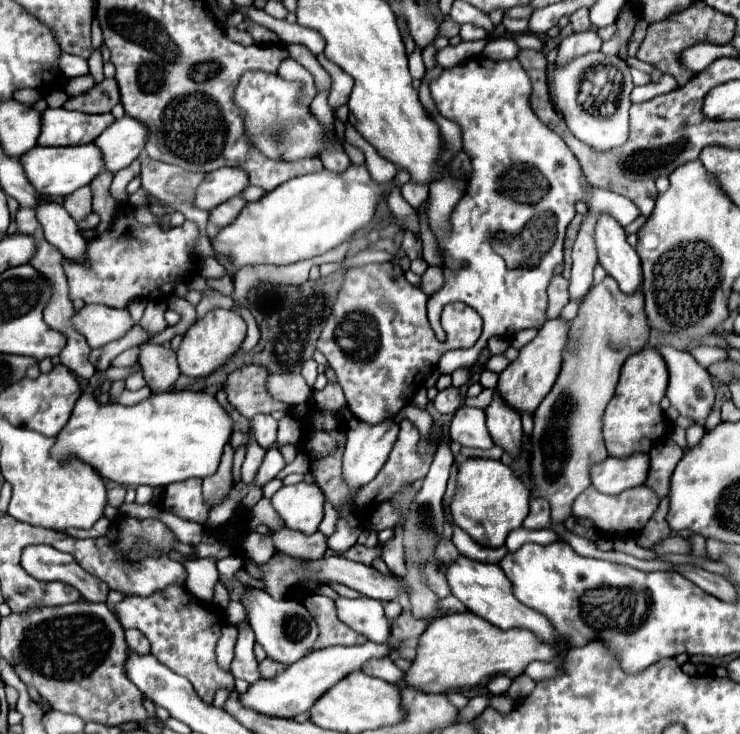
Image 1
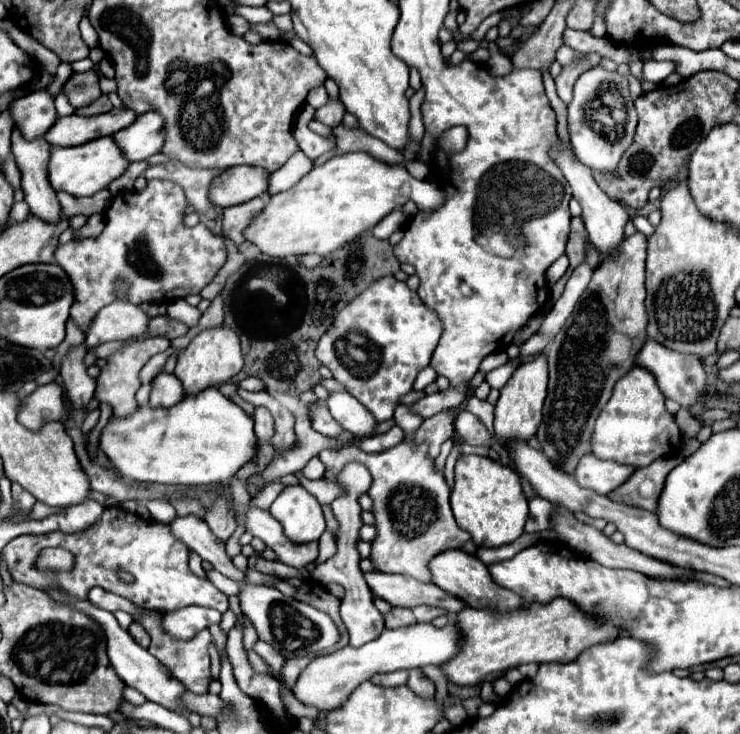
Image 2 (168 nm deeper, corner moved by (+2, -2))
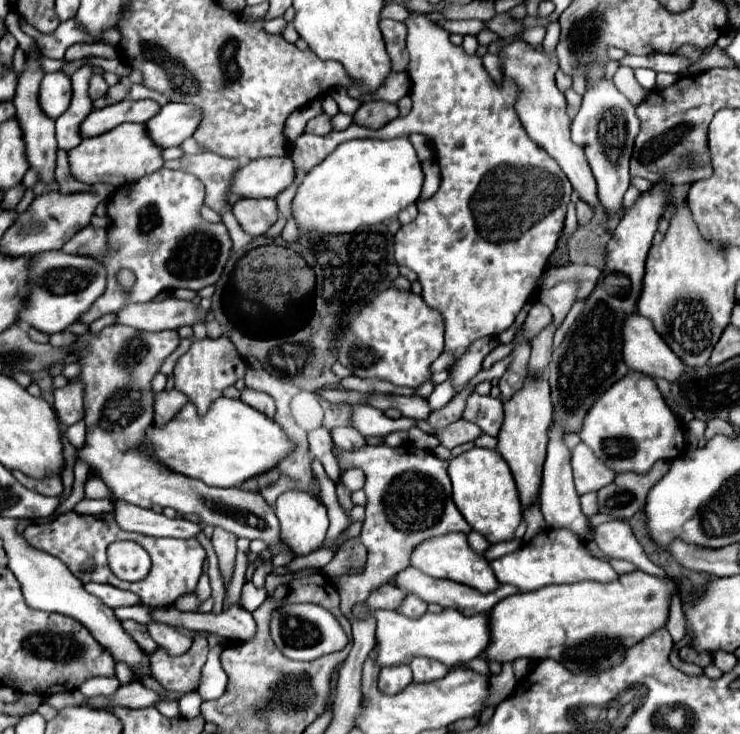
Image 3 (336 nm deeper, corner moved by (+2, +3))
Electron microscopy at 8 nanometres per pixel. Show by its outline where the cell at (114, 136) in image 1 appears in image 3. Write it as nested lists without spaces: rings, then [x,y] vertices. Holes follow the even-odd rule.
[[[168,102],[160,108],[156,116],[146,122],[148,136],[154,138],[160,148],[180,146],[186,138],[194,134],[200,124],[200,112],[190,104]]]

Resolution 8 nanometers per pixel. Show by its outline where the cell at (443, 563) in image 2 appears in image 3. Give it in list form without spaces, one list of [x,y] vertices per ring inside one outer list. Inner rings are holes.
[[[452,532],[452,534],[446,534],[446,536],[438,536],[434,540],[426,540],[422,542],[414,552],[412,552],[412,558],[410,558],[410,564],[418,570],[422,570],[424,574],[432,576],[433,578],[446,578],[446,580],[454,580],[458,584],[466,584],[482,594],[486,592],[492,592],[496,588],[500,588],[492,568],[490,568],[490,562],[484,558],[484,554],[478,554],[470,548],[468,540],[464,534],[458,534],[458,532]]]

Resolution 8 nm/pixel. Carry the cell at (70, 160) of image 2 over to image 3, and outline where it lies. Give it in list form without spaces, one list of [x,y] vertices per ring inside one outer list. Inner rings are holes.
[[[120,124],[118,128],[102,136],[84,138],[76,148],[68,150],[68,164],[70,164],[72,178],[76,178],[78,182],[84,182],[90,186],[110,184],[118,188],[160,170],[164,164],[160,152],[162,150],[146,136],[144,124]],[[112,180],[122,180],[122,182],[112,182]]]

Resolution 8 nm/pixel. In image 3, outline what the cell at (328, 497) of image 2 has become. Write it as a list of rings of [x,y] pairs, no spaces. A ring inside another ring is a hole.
[[[352,468],[352,470],[348,470],[348,474],[340,476],[340,484],[344,488],[348,488],[350,492],[356,492],[356,490],[360,490],[364,486],[364,472]]]

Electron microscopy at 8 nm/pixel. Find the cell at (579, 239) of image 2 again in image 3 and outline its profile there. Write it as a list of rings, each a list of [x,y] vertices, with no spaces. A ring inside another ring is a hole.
[[[578,200],[578,202],[576,202],[576,214],[578,214],[578,224],[580,224],[580,226],[586,226],[586,224],[592,220],[594,210],[592,210],[586,202]]]

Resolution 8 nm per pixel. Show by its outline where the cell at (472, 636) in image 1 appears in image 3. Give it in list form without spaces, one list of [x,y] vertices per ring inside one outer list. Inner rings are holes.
[[[636,570],[608,584],[576,582],[508,596],[488,612],[490,644],[484,658],[500,664],[518,658],[552,658],[582,668],[582,672],[610,668],[622,660],[626,648],[666,626],[674,590],[676,582],[672,578],[662,580]]]

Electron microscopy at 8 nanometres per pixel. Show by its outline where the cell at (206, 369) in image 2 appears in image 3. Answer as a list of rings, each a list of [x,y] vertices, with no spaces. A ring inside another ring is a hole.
[[[228,336],[220,338],[202,338],[194,340],[190,350],[176,362],[174,366],[174,376],[176,376],[176,388],[182,390],[190,402],[196,404],[198,414],[206,412],[208,406],[222,396],[222,390],[226,386],[232,386],[238,378],[242,378],[246,372],[246,362],[234,348],[232,340]]]

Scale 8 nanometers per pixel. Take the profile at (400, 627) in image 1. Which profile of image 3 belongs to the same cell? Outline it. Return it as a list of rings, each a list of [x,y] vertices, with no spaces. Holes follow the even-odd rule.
[[[384,584],[380,586],[378,590],[374,590],[368,600],[366,600],[366,606],[370,610],[398,610],[402,600],[404,600],[404,592],[392,584]]]

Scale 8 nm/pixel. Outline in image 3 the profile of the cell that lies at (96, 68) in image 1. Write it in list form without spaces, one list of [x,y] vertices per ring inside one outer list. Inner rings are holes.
[[[132,84],[132,88],[130,88],[130,98],[132,98],[132,100],[150,98],[150,100],[154,100],[154,102],[158,102],[158,104],[166,104],[166,102],[168,102],[166,96],[154,92],[154,90],[150,90],[150,88],[144,88],[144,86],[140,86],[140,84]]]

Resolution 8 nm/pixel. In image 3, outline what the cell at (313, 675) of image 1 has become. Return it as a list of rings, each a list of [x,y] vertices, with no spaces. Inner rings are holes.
[[[448,608],[448,610],[442,610],[440,614],[426,612],[420,618],[400,616],[400,612],[390,612],[390,610],[378,610],[378,612],[374,612],[374,616],[378,620],[374,662],[380,668],[410,664],[410,660],[414,660],[416,656],[426,656],[426,658],[438,660],[438,662],[446,664],[448,668],[452,668],[456,664],[470,662],[470,660],[482,656],[482,652],[490,640],[486,614],[464,616],[458,610]]]

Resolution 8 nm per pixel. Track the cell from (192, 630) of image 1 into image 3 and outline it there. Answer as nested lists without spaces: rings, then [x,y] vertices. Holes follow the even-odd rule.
[[[198,634],[188,652],[170,656],[164,648],[150,654],[152,676],[164,686],[164,690],[192,692],[200,684],[200,670],[206,664],[208,642],[204,634]]]

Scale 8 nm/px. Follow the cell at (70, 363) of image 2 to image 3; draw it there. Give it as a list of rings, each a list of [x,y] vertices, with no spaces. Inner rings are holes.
[[[70,380],[64,388],[54,390],[54,406],[62,424],[70,426],[84,416],[84,388],[82,382]]]

